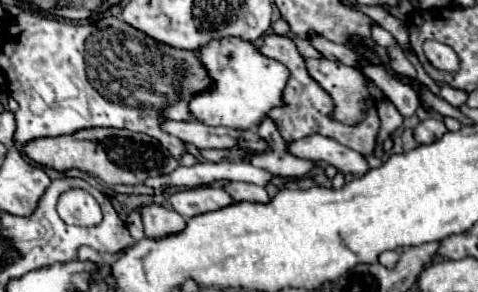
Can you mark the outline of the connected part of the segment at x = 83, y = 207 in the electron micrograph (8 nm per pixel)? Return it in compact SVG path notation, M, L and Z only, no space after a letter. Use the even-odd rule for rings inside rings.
M69 190L59 200L59 216L67 224L95 226L101 222L101 208L91 194L83 190Z

